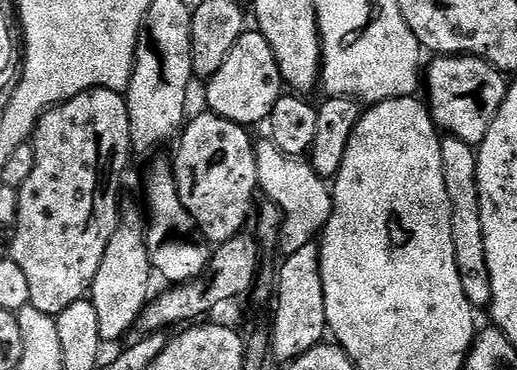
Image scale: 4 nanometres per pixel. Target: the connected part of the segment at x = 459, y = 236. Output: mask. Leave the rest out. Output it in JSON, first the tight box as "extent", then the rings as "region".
{"extent":[441,135,493,309],"region":[[[444,135],[441,139],[441,164],[445,170],[445,186],[451,203],[451,229],[453,230],[453,254],[457,258],[457,274],[461,274],[461,286],[471,307],[486,309],[493,298],[493,278],[489,278],[489,258],[485,258],[485,230],[481,230],[481,194],[477,182],[479,157],[472,145],[461,138]]]}

